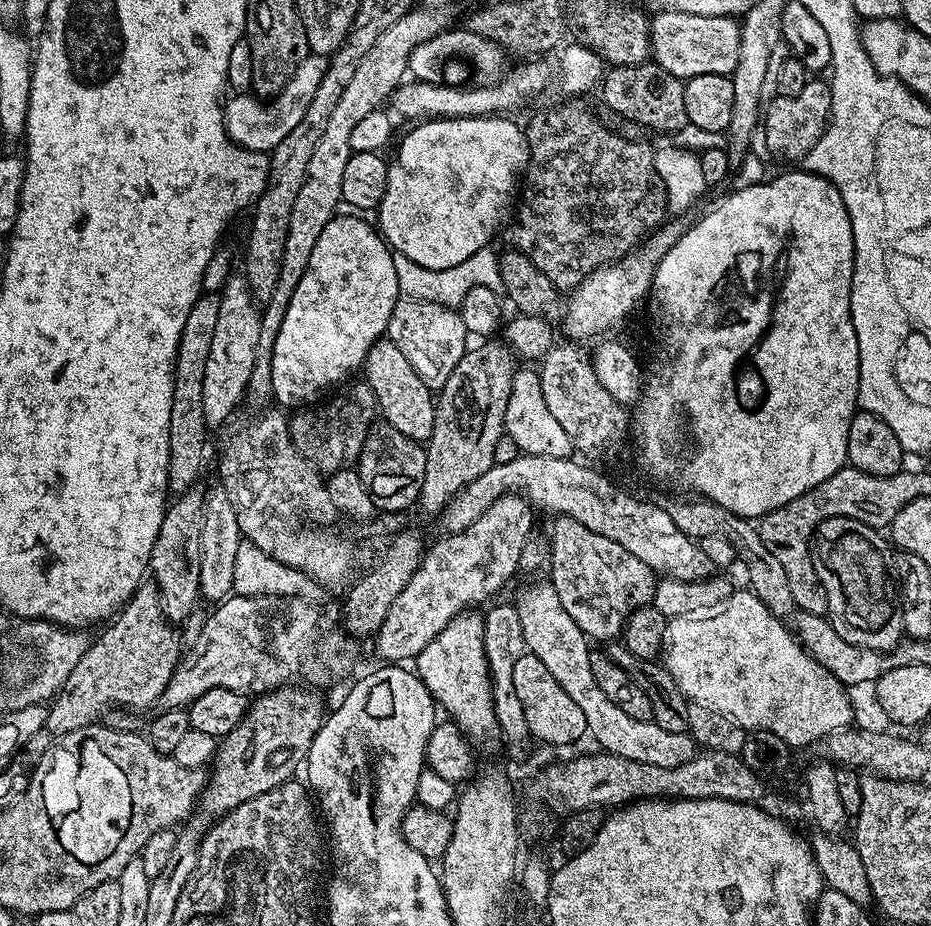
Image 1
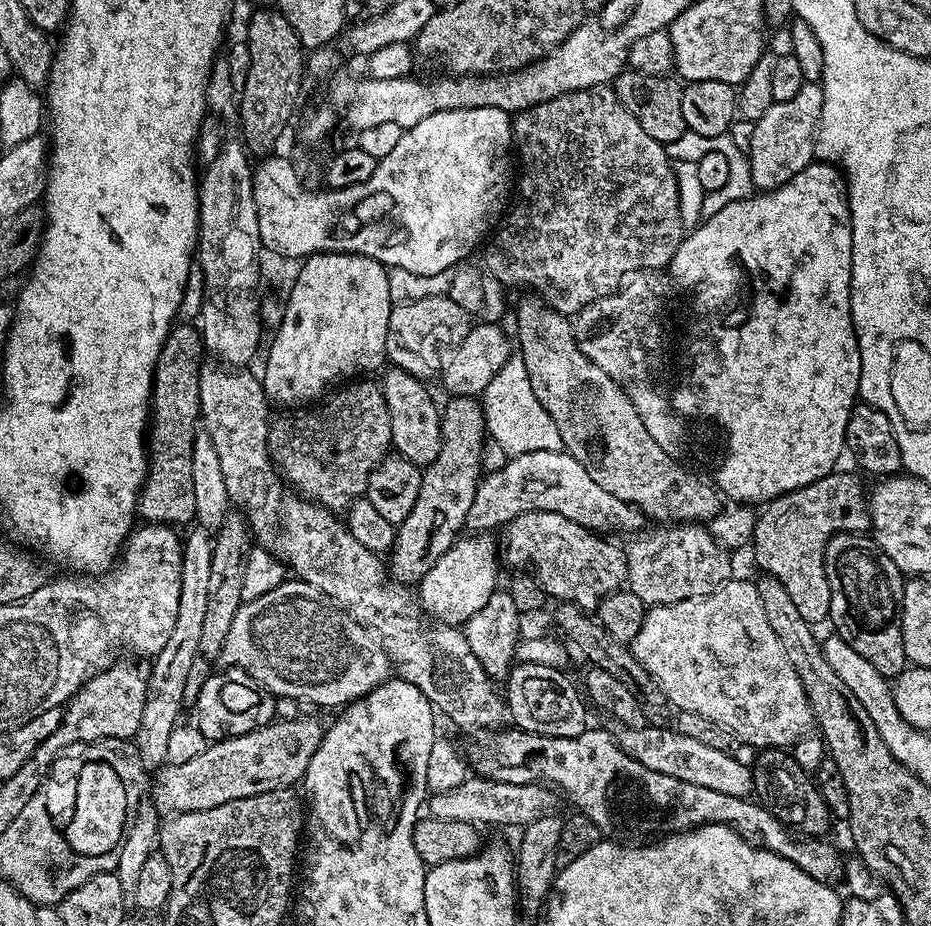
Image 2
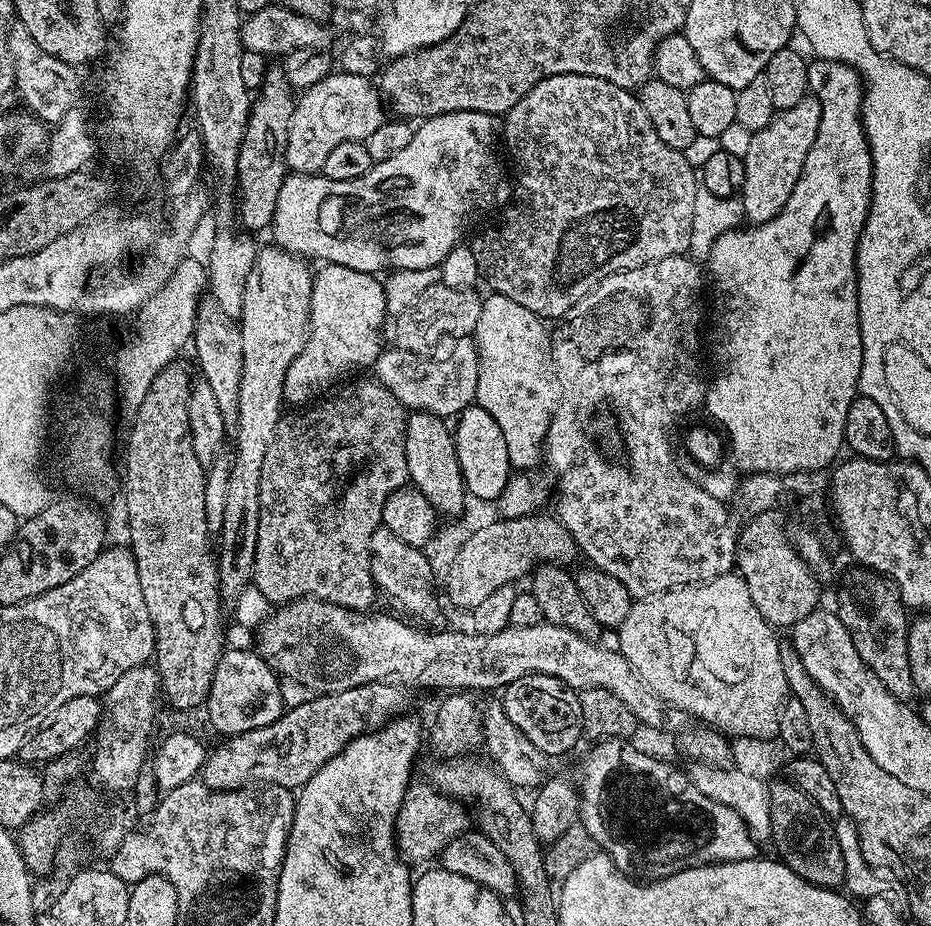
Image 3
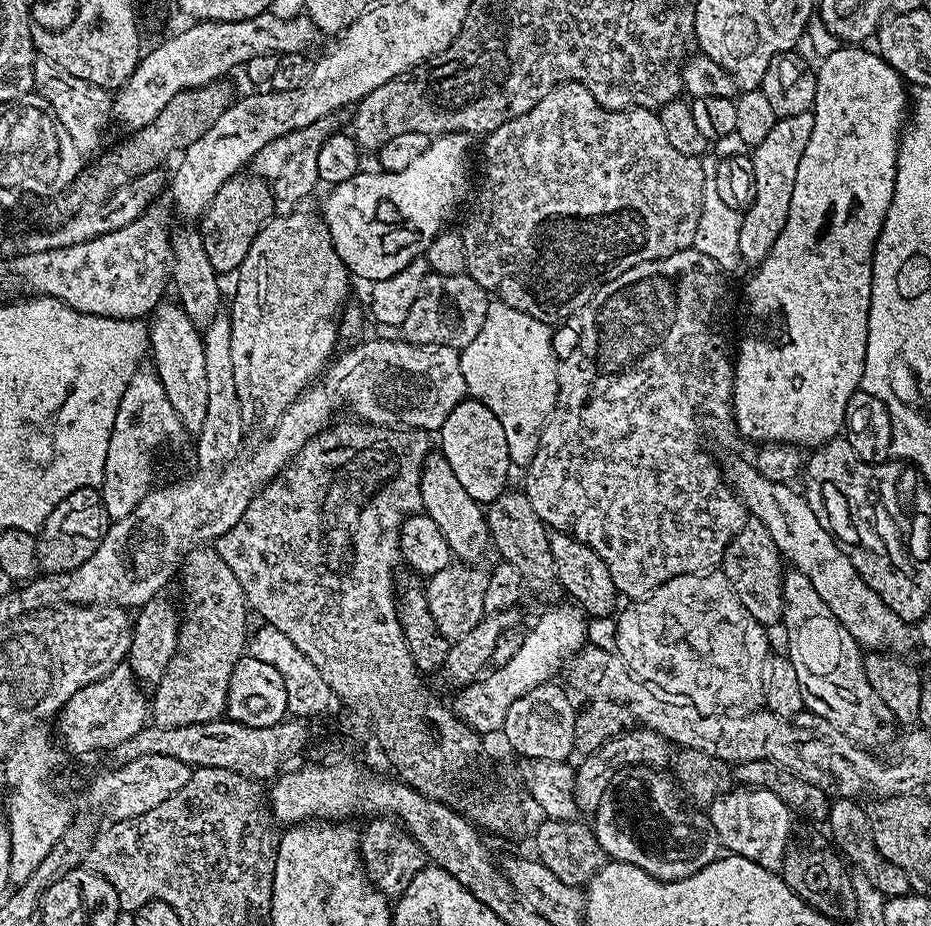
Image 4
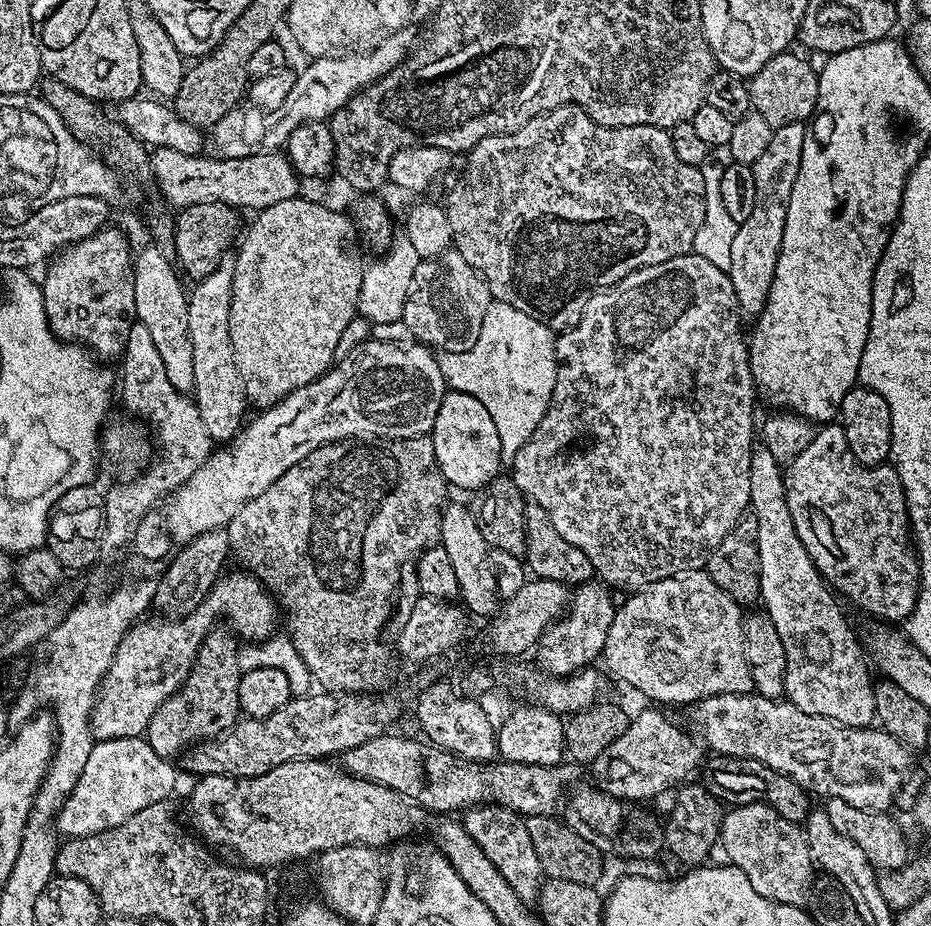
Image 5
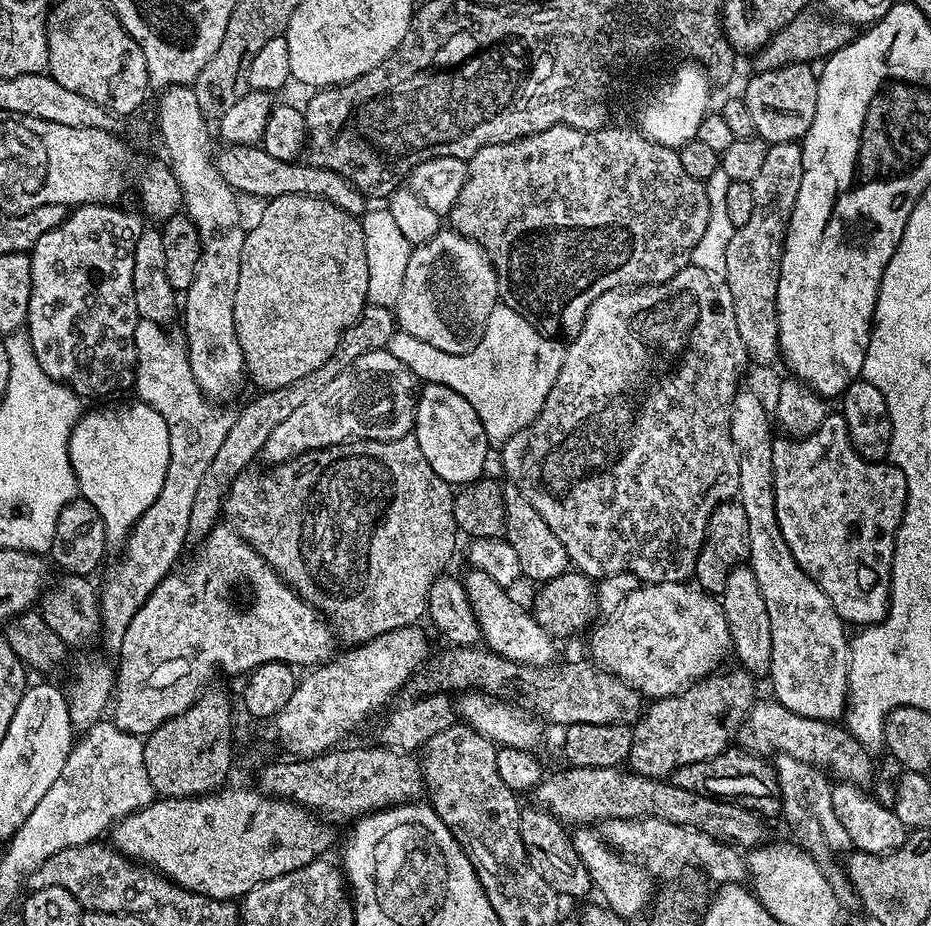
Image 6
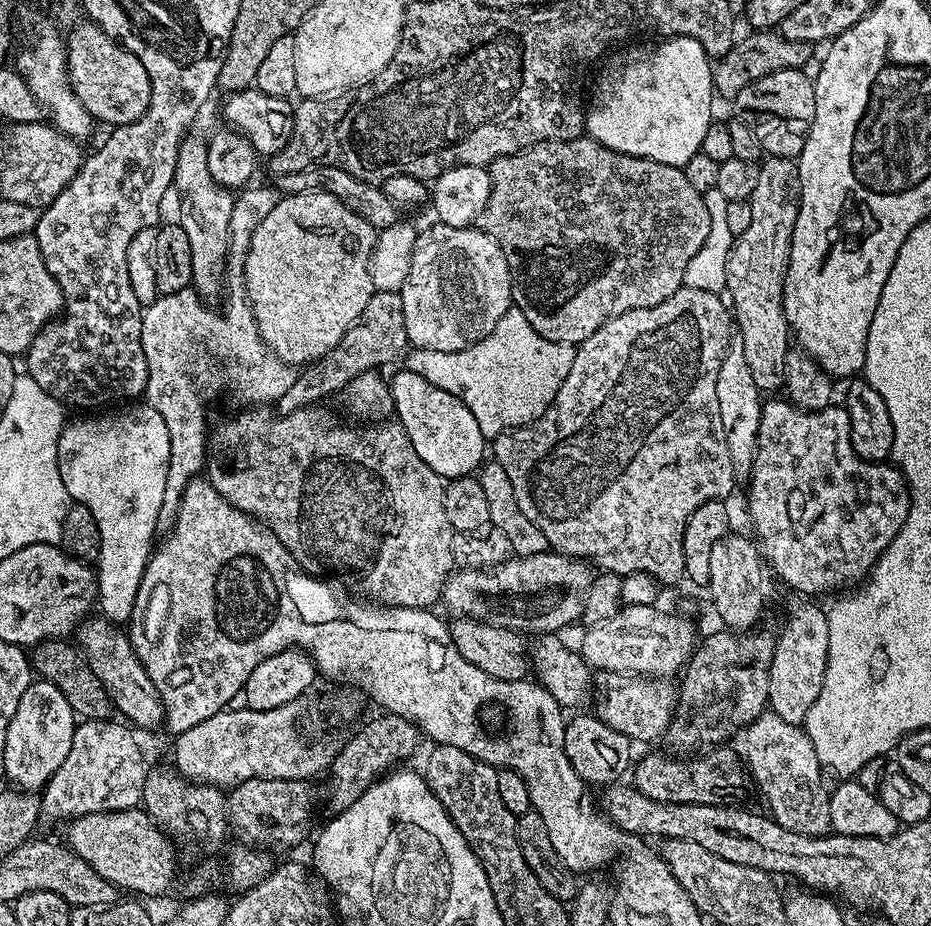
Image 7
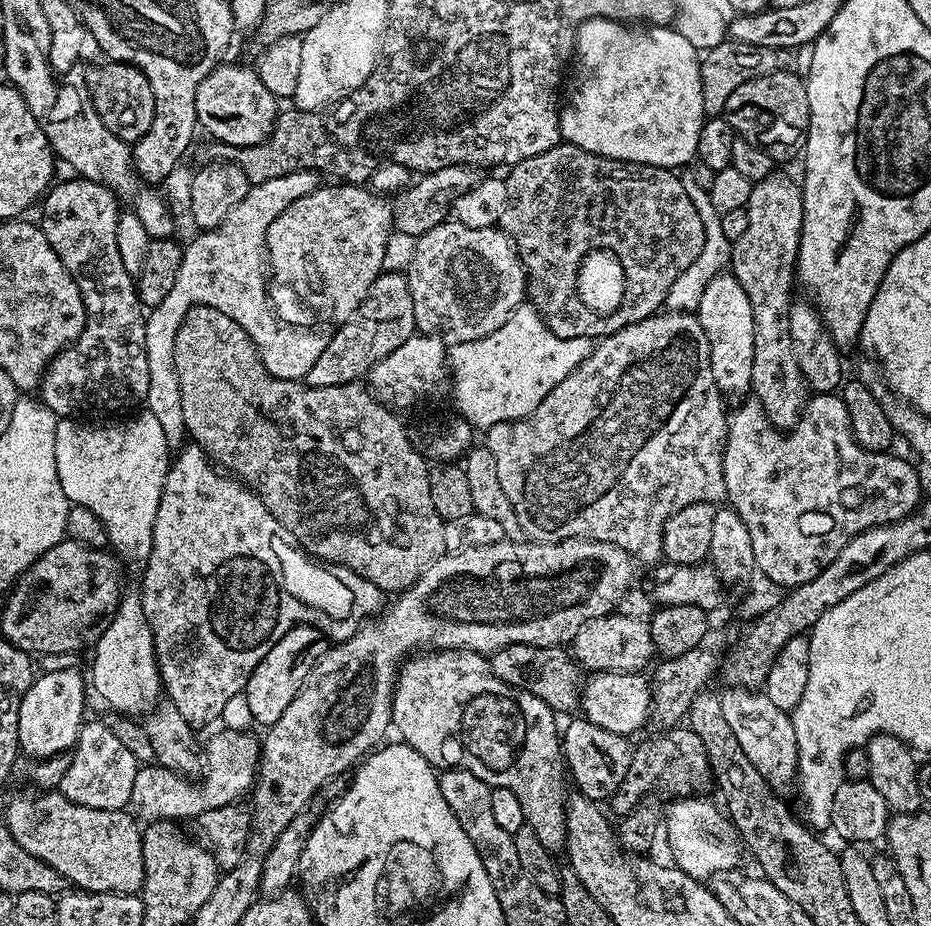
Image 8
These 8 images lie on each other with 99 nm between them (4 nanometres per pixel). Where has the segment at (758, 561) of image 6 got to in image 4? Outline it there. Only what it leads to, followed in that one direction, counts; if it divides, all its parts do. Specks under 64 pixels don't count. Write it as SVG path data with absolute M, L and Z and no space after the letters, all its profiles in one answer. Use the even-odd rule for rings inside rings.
M795 570L783 573L784 615L782 629L788 639L786 655L794 666L800 683L804 707L813 716L830 722L856 744L884 744L898 732L892 711L874 694L864 669L865 653L850 631L832 616L805 574ZM897 731L897 732L896 732ZM896 732L896 733L895 733Z

